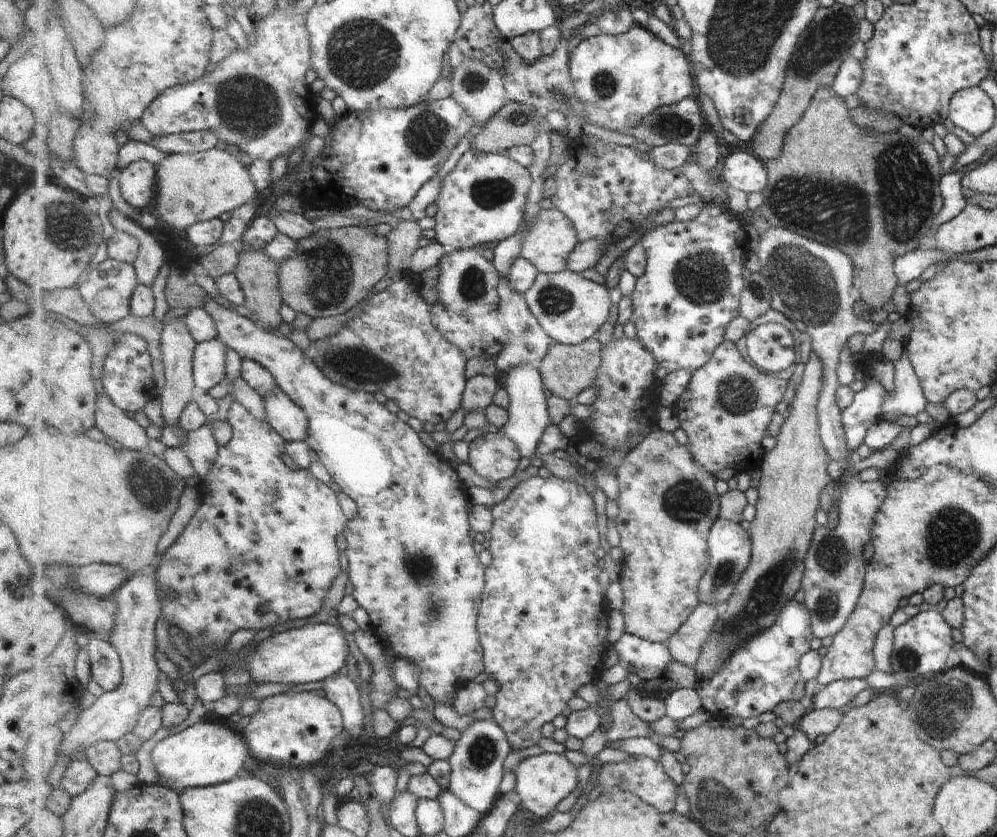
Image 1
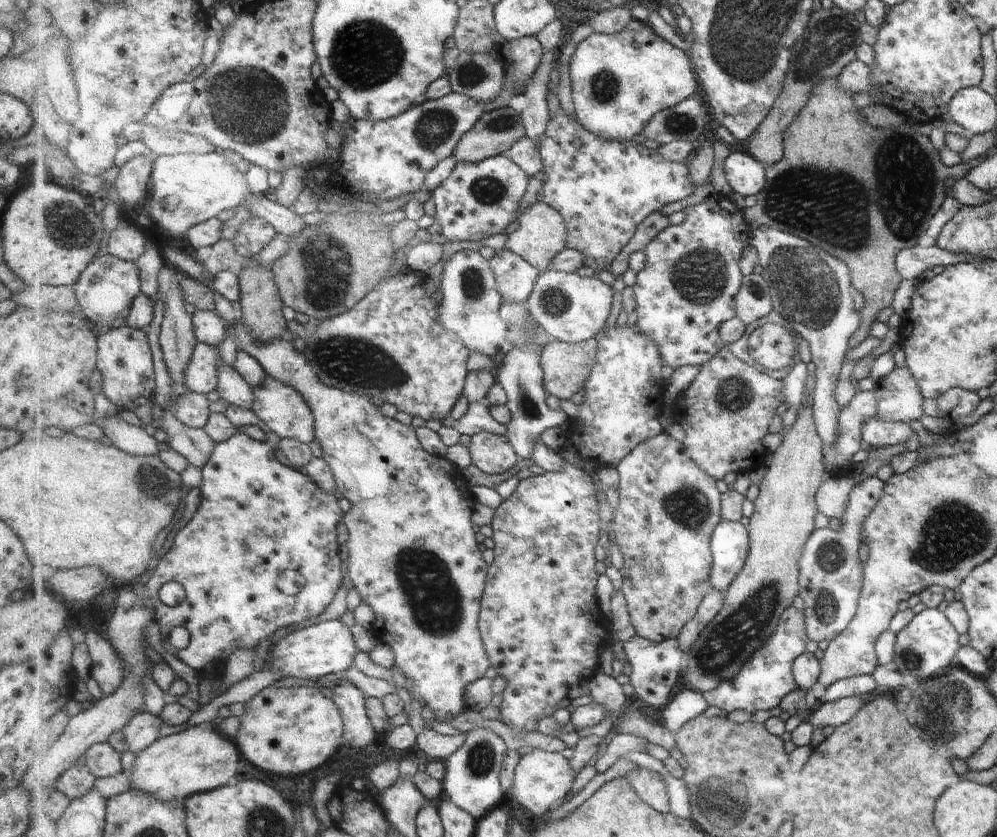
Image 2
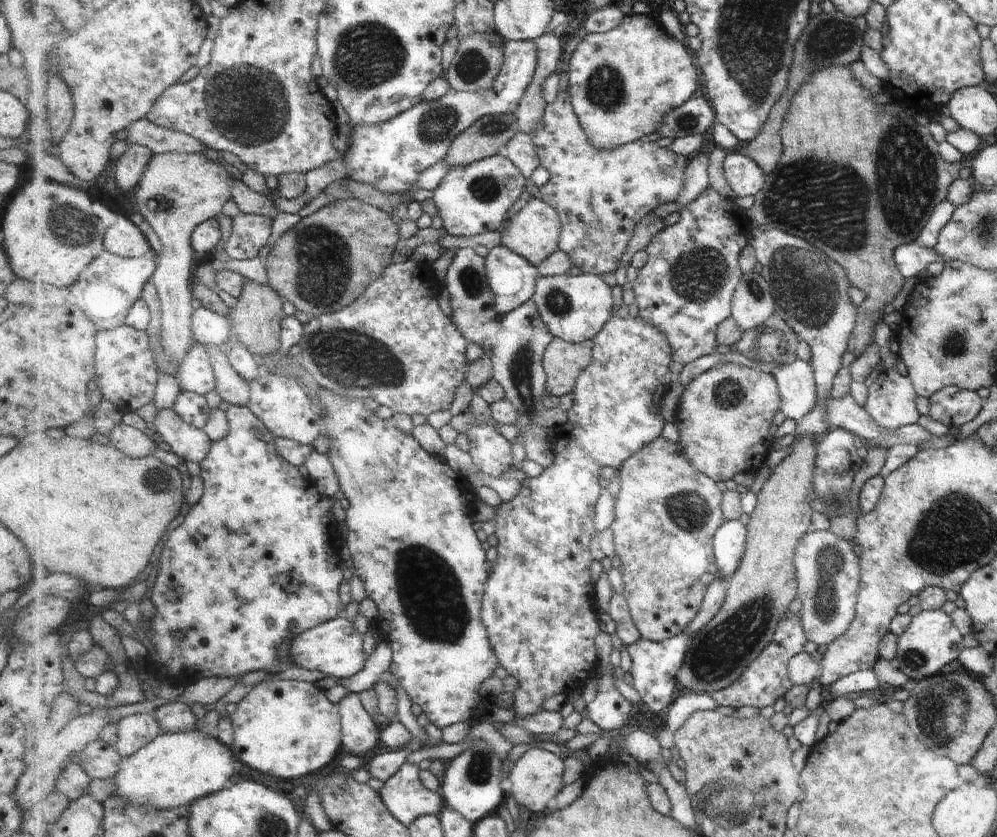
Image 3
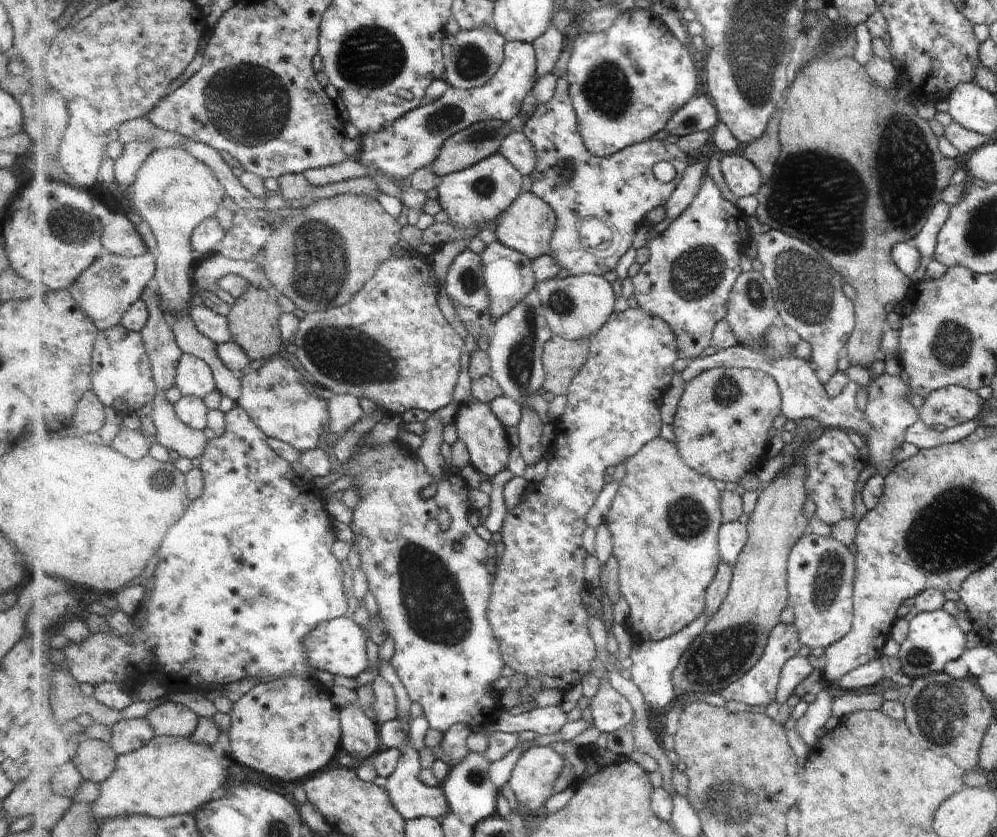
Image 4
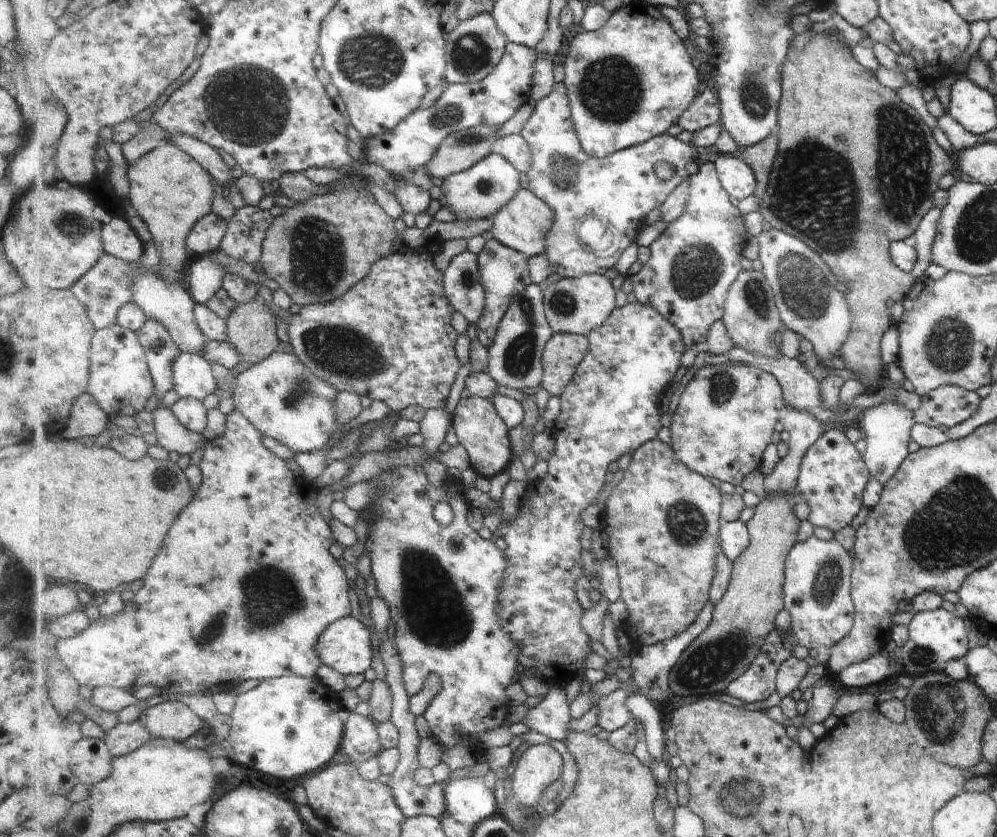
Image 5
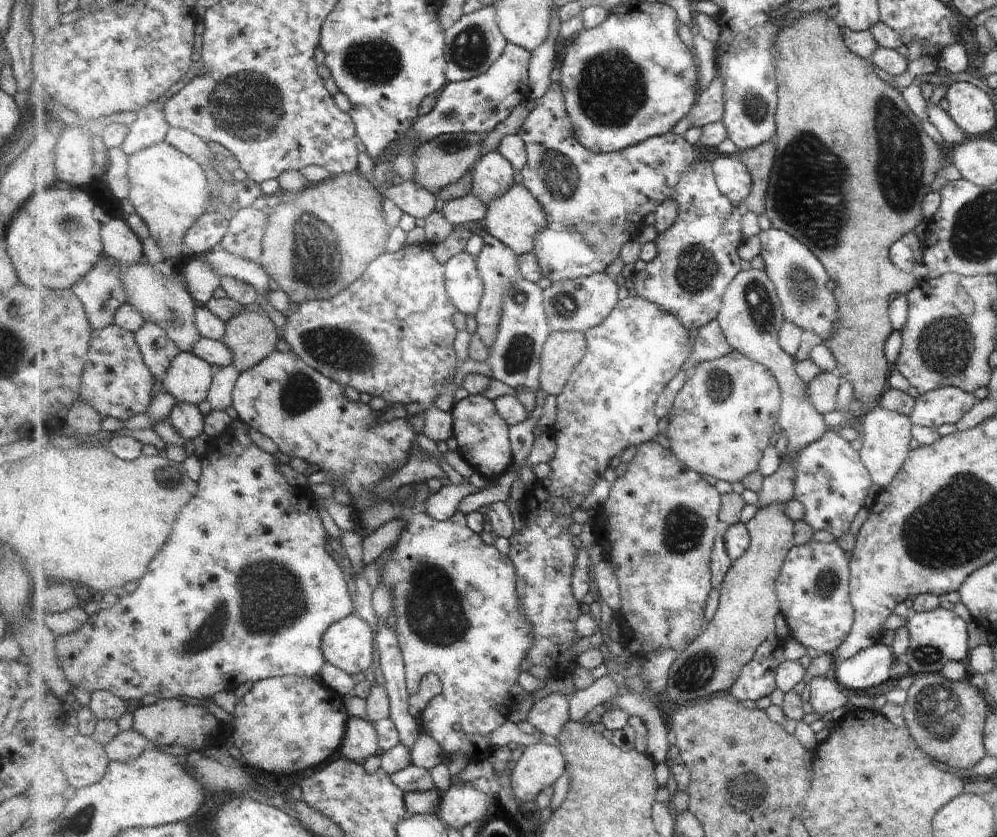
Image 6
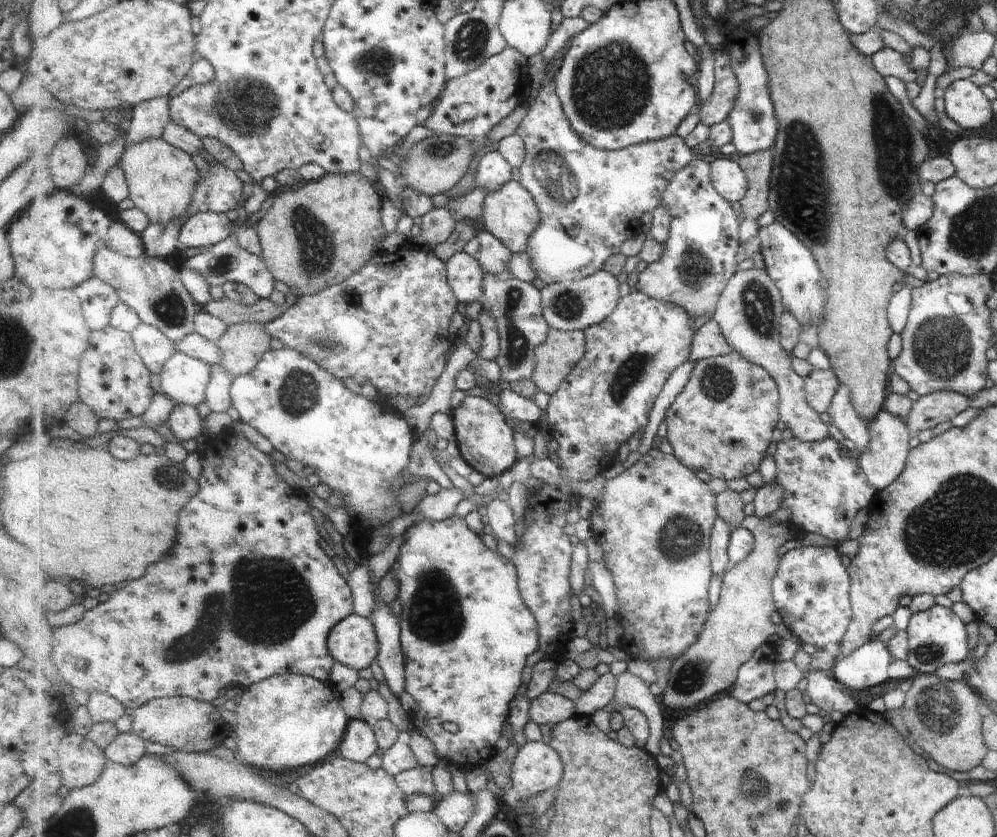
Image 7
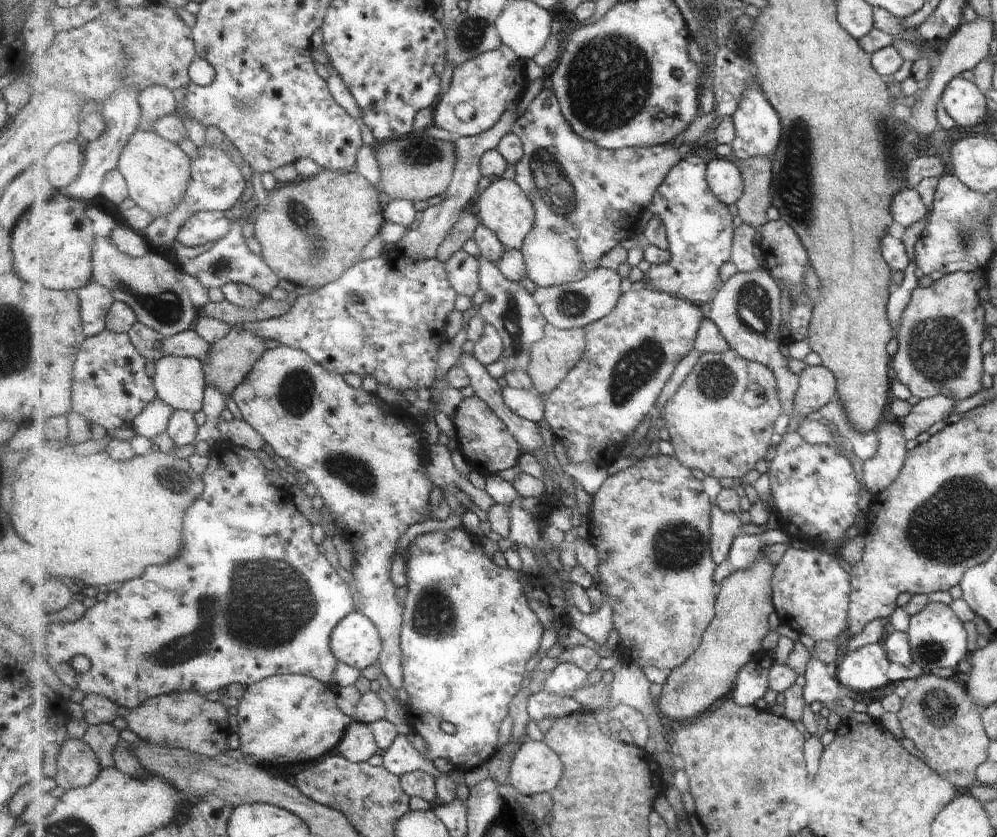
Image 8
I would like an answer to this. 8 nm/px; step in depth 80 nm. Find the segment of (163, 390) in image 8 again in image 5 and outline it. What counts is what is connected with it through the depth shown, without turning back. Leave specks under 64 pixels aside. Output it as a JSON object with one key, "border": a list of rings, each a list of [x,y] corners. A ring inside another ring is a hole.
{"border":[[[181,353],[174,364],[174,389],[182,398],[202,401],[218,388],[209,360],[193,353]]]}

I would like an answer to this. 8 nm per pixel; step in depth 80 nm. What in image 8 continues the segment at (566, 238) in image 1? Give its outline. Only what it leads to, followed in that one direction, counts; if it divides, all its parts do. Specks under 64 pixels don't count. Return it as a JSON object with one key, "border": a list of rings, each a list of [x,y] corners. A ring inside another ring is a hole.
{"border":[[[495,180],[483,192],[478,192],[473,208],[477,212],[481,223],[489,228],[503,242],[506,249],[521,251],[525,238],[533,229],[535,222],[535,206],[529,200],[521,186],[514,180]]]}

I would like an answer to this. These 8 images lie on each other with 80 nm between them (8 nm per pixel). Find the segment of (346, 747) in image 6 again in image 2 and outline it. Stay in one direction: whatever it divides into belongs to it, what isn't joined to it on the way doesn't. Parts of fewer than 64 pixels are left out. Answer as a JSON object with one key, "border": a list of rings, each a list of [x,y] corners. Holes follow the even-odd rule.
{"border":[[[347,680],[335,686],[332,692],[331,699],[344,718],[343,744],[362,749],[373,744],[379,737],[368,716],[365,694]]]}

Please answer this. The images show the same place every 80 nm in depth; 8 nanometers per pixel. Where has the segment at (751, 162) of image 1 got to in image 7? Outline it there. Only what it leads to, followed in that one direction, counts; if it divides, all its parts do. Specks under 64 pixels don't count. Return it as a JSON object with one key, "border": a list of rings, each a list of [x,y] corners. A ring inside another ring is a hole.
{"border":[[[717,158],[711,163],[712,182],[717,192],[728,202],[738,206],[749,191],[747,174],[741,166],[727,158]]]}

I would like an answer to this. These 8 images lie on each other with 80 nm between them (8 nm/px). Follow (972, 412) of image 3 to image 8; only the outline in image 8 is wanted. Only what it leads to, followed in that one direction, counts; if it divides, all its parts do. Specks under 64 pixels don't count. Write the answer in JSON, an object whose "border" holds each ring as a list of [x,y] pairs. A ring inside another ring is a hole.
{"border":[[[943,394],[918,400],[915,406],[910,406],[909,414],[898,421],[903,438],[906,441],[916,439],[933,423],[943,421],[953,410],[954,402],[951,398],[945,398]]]}

